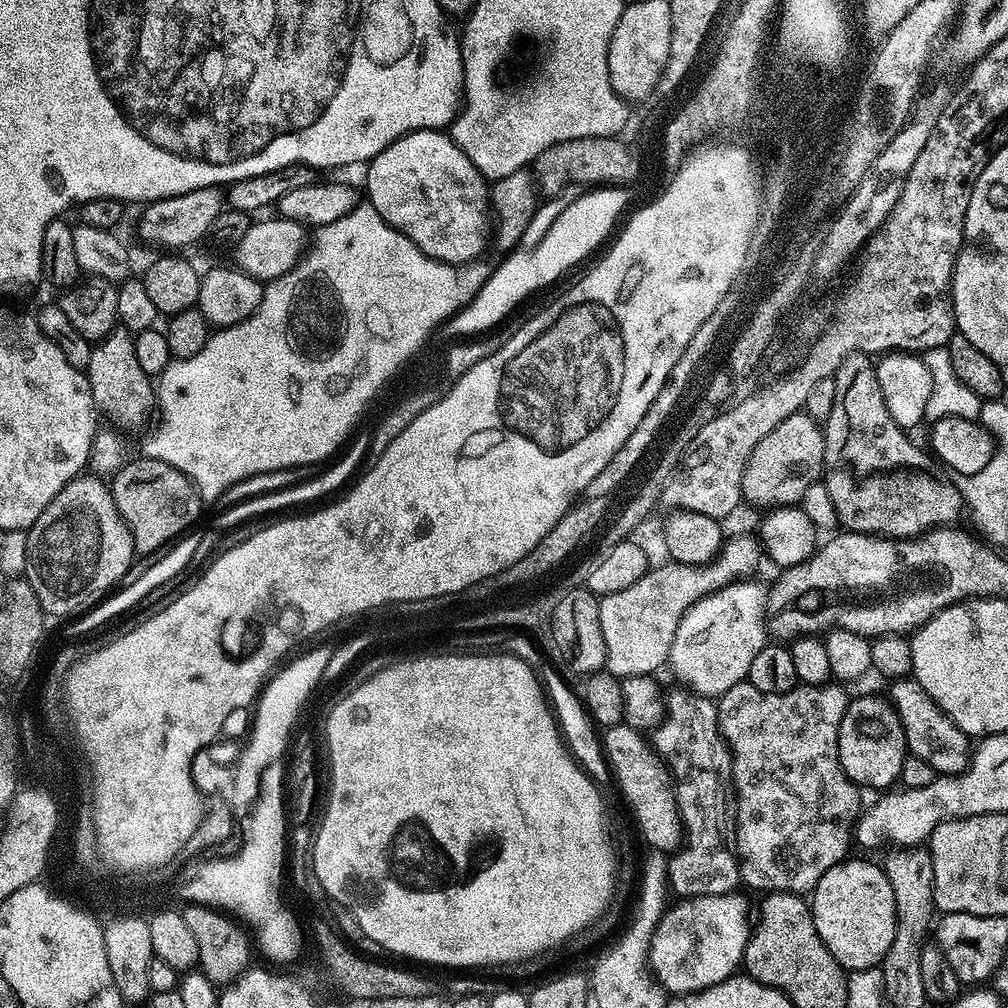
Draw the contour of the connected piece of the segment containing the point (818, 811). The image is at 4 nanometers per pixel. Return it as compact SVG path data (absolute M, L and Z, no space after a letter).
M747 682L731 686L715 701L720 733L732 752L732 787L736 789L736 855L740 861L740 879L745 885L757 888L760 894L770 892L811 893L816 887L818 878L830 870L830 866L841 863L849 855L848 847L854 844L854 829L862 815L860 808L861 789L842 770L838 758L838 734L842 718L848 709L849 693L840 686L798 686L786 694L762 694Z

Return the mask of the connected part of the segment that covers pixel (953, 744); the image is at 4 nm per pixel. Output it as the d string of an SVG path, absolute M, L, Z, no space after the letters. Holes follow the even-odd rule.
M914 678L891 681L890 699L900 716L909 753L930 762L937 774L955 776L968 767L974 751L970 737L949 718ZM969 744L969 745L968 745Z

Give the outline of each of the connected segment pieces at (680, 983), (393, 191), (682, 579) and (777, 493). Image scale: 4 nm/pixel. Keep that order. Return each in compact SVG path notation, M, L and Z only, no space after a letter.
M736 892L721 896L693 896L673 903L652 935L648 963L669 993L700 992L728 979L741 967L744 947L752 934L748 900Z
M421 130L407 132L373 160L367 161L368 196L367 203L382 214L384 221L397 228L406 238L413 240L430 258L443 264L461 266L476 260L484 252L490 236L490 188L484 175L466 158L451 135L444 130Z
M729 535L720 552L706 564L664 562L661 568L649 567L648 573L642 578L638 578L638 582L634 582L634 586L626 586L626 590L618 590L608 596L599 597L602 638L606 642L607 671L621 678L659 673L659 668L662 666L664 668L669 663L672 639L687 611L700 599L722 590L726 585L751 577L753 575L751 572L760 564L760 556L762 560L762 545L755 535Z
M801 410L782 418L750 454L742 474L741 497L756 508L773 510L801 503L806 490L824 475L824 429Z

